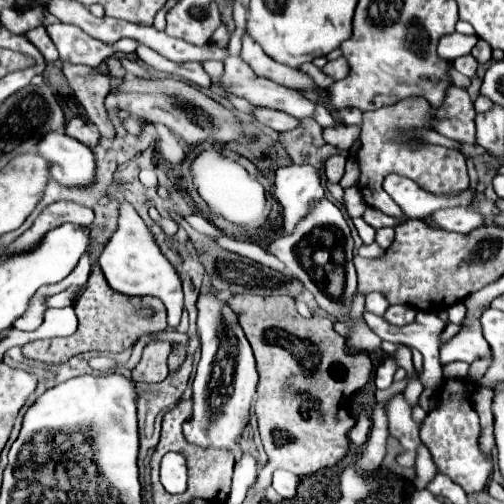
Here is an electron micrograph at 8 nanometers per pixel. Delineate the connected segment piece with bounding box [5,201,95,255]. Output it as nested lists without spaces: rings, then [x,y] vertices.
[[[57,201],[57,203],[43,209],[43,213],[35,219],[33,227],[27,229],[13,245],[9,245],[5,255],[31,249],[31,245],[35,245],[39,241],[39,237],[43,237],[49,229],[55,229],[57,225],[79,223],[79,225],[87,227],[93,223],[93,219],[95,219],[95,215],[89,207],[79,205],[79,203],[71,203],[71,201]]]

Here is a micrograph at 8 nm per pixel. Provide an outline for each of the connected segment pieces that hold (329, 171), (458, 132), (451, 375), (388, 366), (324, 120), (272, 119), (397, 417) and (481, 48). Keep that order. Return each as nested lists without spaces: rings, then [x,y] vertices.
[[[333,155],[325,163],[325,175],[331,183],[339,183],[345,173],[347,158],[343,155]]]
[[[449,87],[445,103],[431,111],[431,127],[459,143],[475,145],[475,107],[465,89]]]
[[[449,363],[443,365],[443,377],[445,379],[465,379],[467,377],[467,363]]]
[[[387,357],[377,367],[377,373],[375,373],[375,385],[377,385],[377,389],[387,389],[393,383],[393,375],[395,375],[397,369],[399,369],[399,365],[397,365],[395,357]]]
[[[318,104],[314,113],[314,120],[322,127],[337,127],[343,123],[337,123],[330,112],[322,105]]]
[[[259,107],[255,109],[255,117],[259,123],[275,129],[275,131],[291,131],[299,125],[299,119],[287,115],[287,113],[281,113],[281,111],[273,111],[273,109],[265,109],[265,107]]]
[[[397,393],[387,405],[385,413],[389,419],[389,433],[399,439],[403,451],[397,455],[397,463],[403,467],[413,467],[417,459],[417,449],[421,447],[419,425],[411,417],[413,405],[405,399],[403,393]]]
[[[479,39],[479,43],[473,47],[473,51],[471,51],[471,55],[477,59],[477,63],[487,63],[487,61],[491,61],[491,45],[487,45],[487,41],[483,41],[483,39]]]

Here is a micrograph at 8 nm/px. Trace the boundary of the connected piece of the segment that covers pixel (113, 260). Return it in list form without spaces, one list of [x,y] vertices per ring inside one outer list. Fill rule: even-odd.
[[[121,203],[119,229],[105,245],[97,263],[103,271],[107,285],[111,285],[111,289],[115,289],[117,293],[123,293],[129,297],[135,297],[135,295],[137,297],[143,297],[143,295],[159,297],[165,303],[168,326],[177,327],[184,309],[184,295],[181,291],[179,275],[173,269],[173,265],[161,255],[159,247],[153,241],[151,231],[145,227],[143,219],[137,215],[137,211],[129,203]]]

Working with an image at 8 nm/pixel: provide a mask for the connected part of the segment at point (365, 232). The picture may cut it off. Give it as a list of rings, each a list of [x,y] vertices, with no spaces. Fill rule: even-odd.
[[[361,217],[355,219],[353,223],[355,223],[355,227],[357,227],[357,231],[359,231],[359,237],[363,239],[363,243],[373,243],[373,241],[375,241],[375,229],[373,229],[371,225],[367,225]]]

